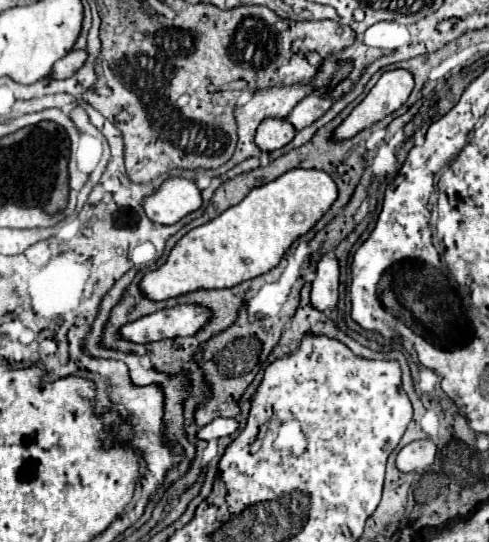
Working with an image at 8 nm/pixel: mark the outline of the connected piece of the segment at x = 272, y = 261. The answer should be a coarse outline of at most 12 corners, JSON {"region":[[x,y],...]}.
{"region":[[292,169],[188,231],[140,291],[164,301],[268,273],[336,201]]}

